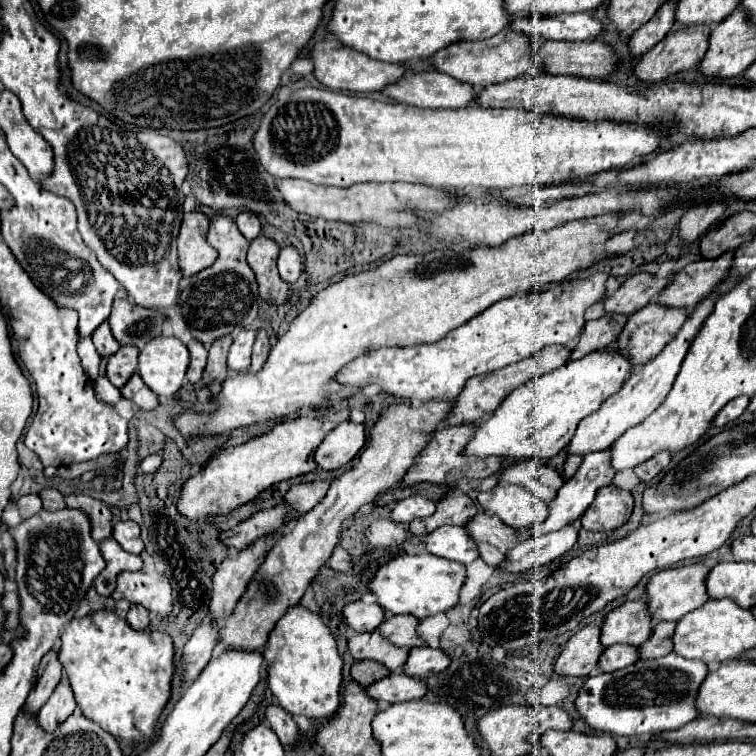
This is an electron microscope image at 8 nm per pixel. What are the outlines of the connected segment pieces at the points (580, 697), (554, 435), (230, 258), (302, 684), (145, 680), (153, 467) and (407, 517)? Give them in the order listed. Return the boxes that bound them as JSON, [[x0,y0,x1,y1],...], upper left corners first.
[[575,652,705,736],[465,348,633,460],[179,214,259,344],[261,602,343,718],[59,610,173,742],[140,454,162,475],[391,496,435,522]]

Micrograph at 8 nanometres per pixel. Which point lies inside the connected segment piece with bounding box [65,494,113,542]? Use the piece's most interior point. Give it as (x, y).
(100, 512)

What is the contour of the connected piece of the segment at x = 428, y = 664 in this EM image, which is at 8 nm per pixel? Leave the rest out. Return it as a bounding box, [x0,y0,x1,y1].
[403,646,449,678]

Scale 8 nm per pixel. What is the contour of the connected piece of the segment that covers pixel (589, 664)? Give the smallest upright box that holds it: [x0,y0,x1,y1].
[553,626,605,678]

